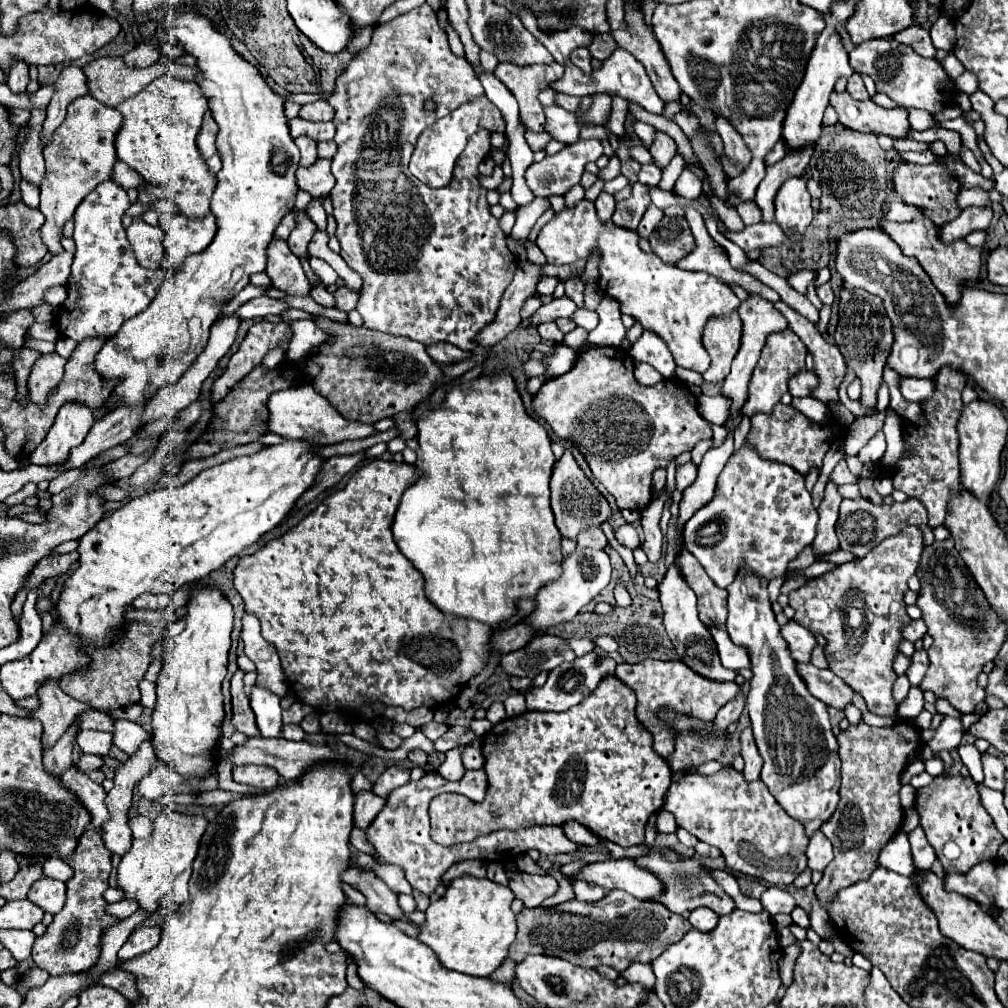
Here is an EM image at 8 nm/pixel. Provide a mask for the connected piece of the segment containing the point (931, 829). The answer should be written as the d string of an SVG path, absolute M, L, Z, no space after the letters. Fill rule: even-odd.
M942 773L934 781L916 791L914 803L920 815L920 827L924 829L928 843L936 849L940 863L946 867L958 867L958 871L968 871L982 859L994 859L1004 837L996 829L992 817L984 809L978 793L978 785L972 777Z

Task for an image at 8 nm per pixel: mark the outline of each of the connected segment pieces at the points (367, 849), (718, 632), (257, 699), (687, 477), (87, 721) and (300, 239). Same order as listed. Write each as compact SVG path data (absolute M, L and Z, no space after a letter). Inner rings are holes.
M352 829L352 833L350 833L350 845L352 845L356 851L362 851L362 853L366 853L366 855L370 855L370 857L376 859L376 849L374 849L374 845L366 839L366 831L362 831L362 829Z
M710 627L710 635L718 647L718 655L722 659L722 665L734 671L740 671L744 667L750 667L750 657L748 657L748 649L742 645L732 643L732 639L728 637L728 633L724 629L716 629Z
M264 687L252 689L250 705L256 715L256 725L260 731L260 737L266 739L278 739L282 735L282 709L280 709L280 697Z
M686 463L682 467L676 469L676 489L684 491L686 487L690 487L696 479L696 465L694 463Z
M84 711L80 717L80 729L94 729L94 731L106 731L106 733L112 733L114 731L114 721L106 715L106 713L100 713L100 711Z
M298 211L298 227L294 227L294 231L290 233L290 237L286 239L290 251L292 251L296 257L300 257L300 259L304 259L304 257L308 259L308 257L310 257L306 245L310 243L314 231L316 231L316 225L308 219L308 215L306 215L304 211Z

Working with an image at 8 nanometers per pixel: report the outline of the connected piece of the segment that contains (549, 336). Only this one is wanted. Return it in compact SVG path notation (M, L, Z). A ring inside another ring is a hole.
M554 323L538 325L538 333L540 333L542 341L546 341L546 343L560 343L564 339L562 337L562 331L558 331L558 327Z

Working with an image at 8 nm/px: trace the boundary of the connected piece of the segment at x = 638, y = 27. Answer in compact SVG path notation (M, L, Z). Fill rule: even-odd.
M626 1L626 23L628 29L612 31L618 47L630 51L646 67L646 73L664 103L680 99L680 87L670 71L670 65L666 63L652 29L644 25L644 13L634 1Z

